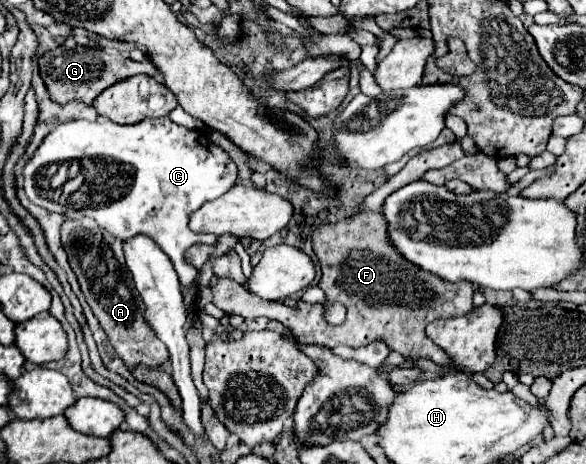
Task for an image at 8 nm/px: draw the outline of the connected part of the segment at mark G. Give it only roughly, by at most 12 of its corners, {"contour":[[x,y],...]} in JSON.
{"contour":[[58,47],[40,75],[58,103],[92,103],[134,75],[160,77],[152,61]]}

